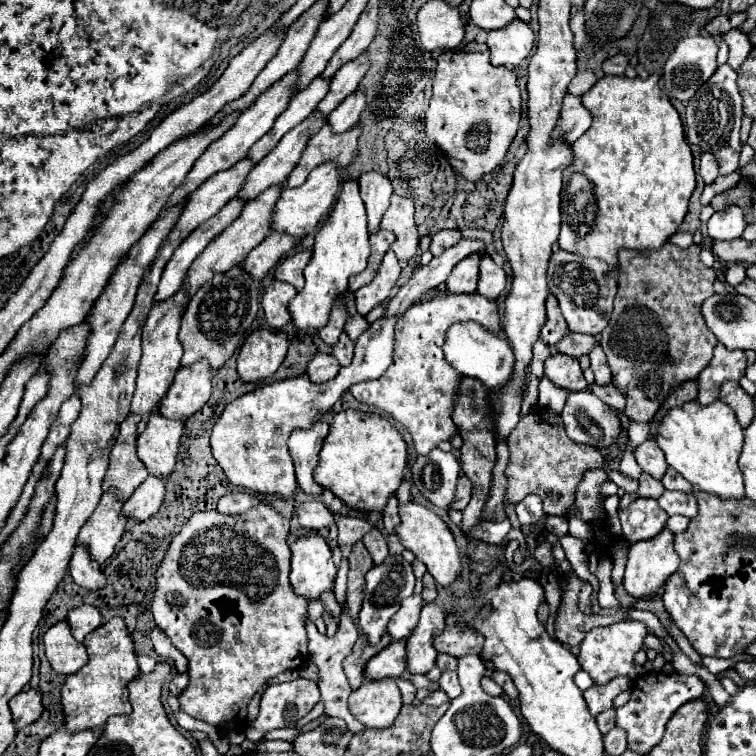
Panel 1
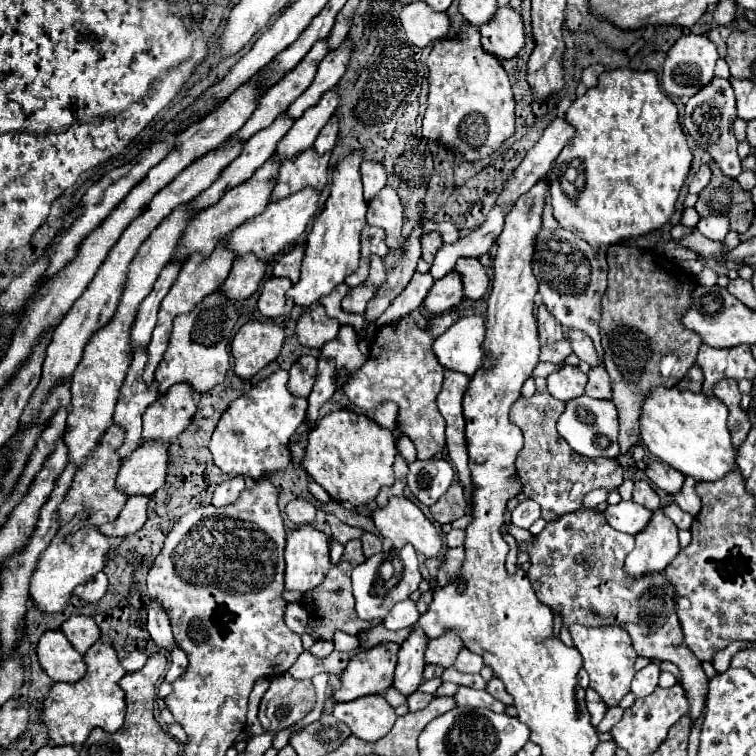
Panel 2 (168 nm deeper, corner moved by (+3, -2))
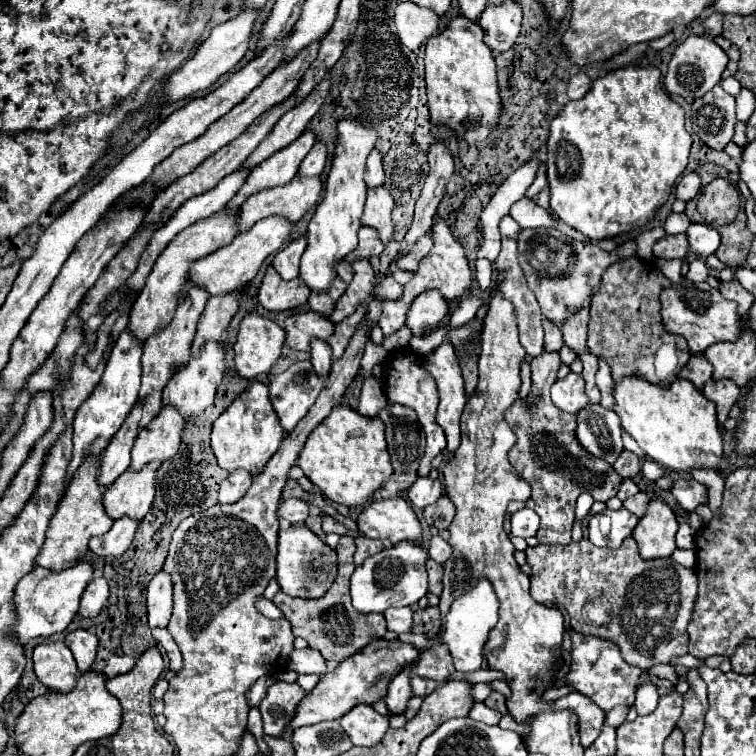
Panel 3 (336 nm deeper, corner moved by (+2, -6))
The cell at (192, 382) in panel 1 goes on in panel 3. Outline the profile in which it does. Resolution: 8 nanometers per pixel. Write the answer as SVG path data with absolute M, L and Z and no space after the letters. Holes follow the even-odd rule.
M162 408L160 414L138 434L132 448L132 470L142 470L148 462L164 462L180 448L184 418L174 408Z

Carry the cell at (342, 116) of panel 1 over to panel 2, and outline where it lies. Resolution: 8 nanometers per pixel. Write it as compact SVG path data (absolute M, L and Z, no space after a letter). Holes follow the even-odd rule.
M333 116L325 126L323 126L323 130L319 132L319 136L317 136L317 140L315 140L315 150L317 152L329 152L333 146L335 146L335 142L337 142L337 134L339 134L339 118L337 116Z

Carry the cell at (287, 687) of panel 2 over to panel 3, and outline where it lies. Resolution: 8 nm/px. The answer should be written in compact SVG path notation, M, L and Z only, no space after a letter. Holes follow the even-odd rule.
M288 682L272 684L266 692L266 698L258 706L262 712L264 734L282 736L286 724L294 716L300 698L304 696L306 690L302 690L298 684L288 684Z

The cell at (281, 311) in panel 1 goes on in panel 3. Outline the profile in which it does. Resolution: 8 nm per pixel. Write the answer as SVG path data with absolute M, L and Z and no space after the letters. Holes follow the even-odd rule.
M268 266L260 292L258 292L258 300L260 304L270 310L270 312L280 312L280 310L290 310L296 306L302 306L310 296L310 288L300 280L282 280L278 276L278 272Z

